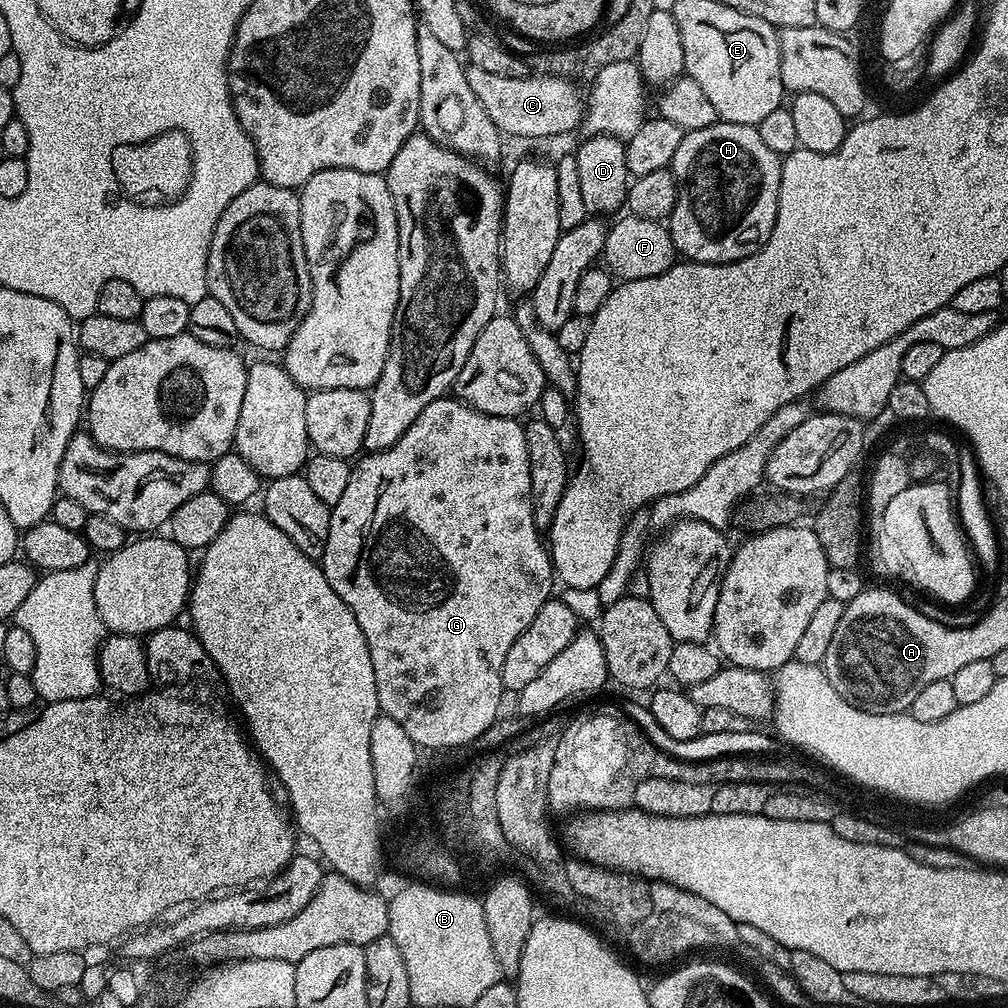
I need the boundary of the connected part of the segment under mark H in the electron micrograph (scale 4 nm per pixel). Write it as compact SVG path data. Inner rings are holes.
M717 122L702 130L685 132L670 165L676 179L676 201L666 221L677 253L698 264L729 264L758 251L770 238L770 230L774 230L781 163L781 157L762 142L759 127L751 124Z

